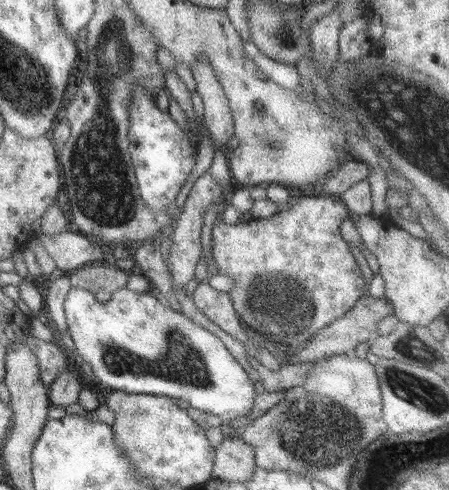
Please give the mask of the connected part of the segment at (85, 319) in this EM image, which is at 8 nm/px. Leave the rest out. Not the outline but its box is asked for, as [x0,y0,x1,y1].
[64,287,260,422]

